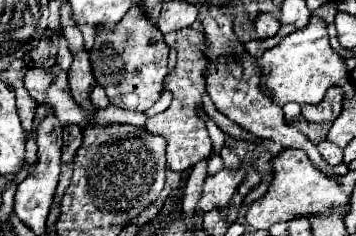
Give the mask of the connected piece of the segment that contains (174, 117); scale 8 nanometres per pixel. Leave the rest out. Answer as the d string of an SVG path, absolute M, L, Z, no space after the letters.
M184 28L184 30L168 34L166 44L178 52L178 62L176 62L174 70L168 72L166 78L164 78L164 88L170 90L170 94L172 94L172 104L162 114L156 114L156 116L148 118L146 124L144 124L144 130L148 130L150 134L162 136L168 142L168 146L166 146L166 168L172 170L172 172L186 172L188 168L192 168L200 160L208 158L210 152L212 152L212 142L210 142L210 136L208 136L208 130L206 130L206 122L198 116L198 108L202 108L202 96L206 92L206 66L210 62L208 56L206 56L206 34L202 30Z

